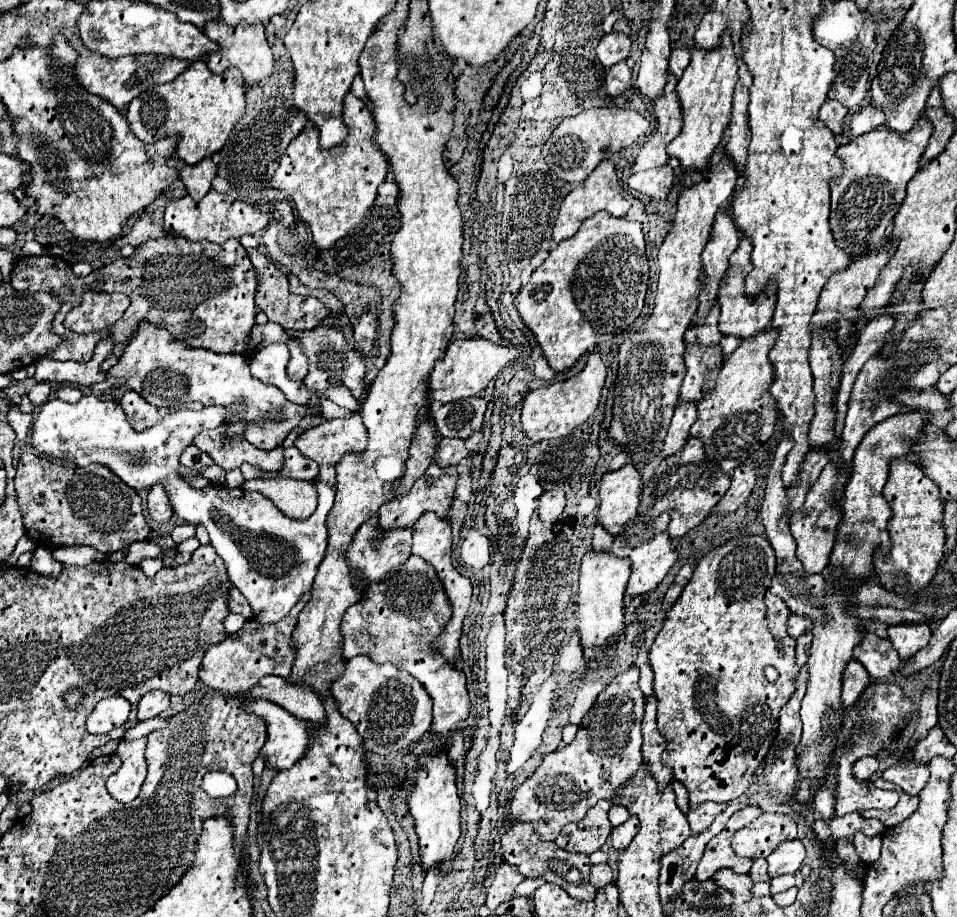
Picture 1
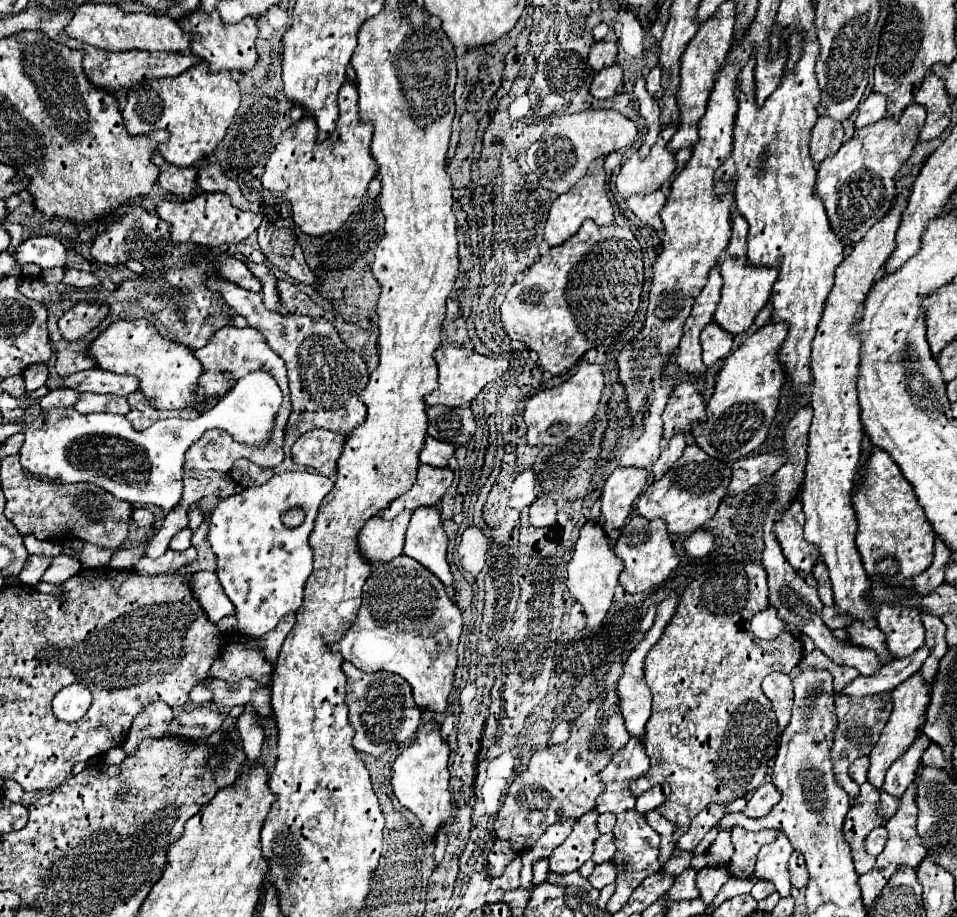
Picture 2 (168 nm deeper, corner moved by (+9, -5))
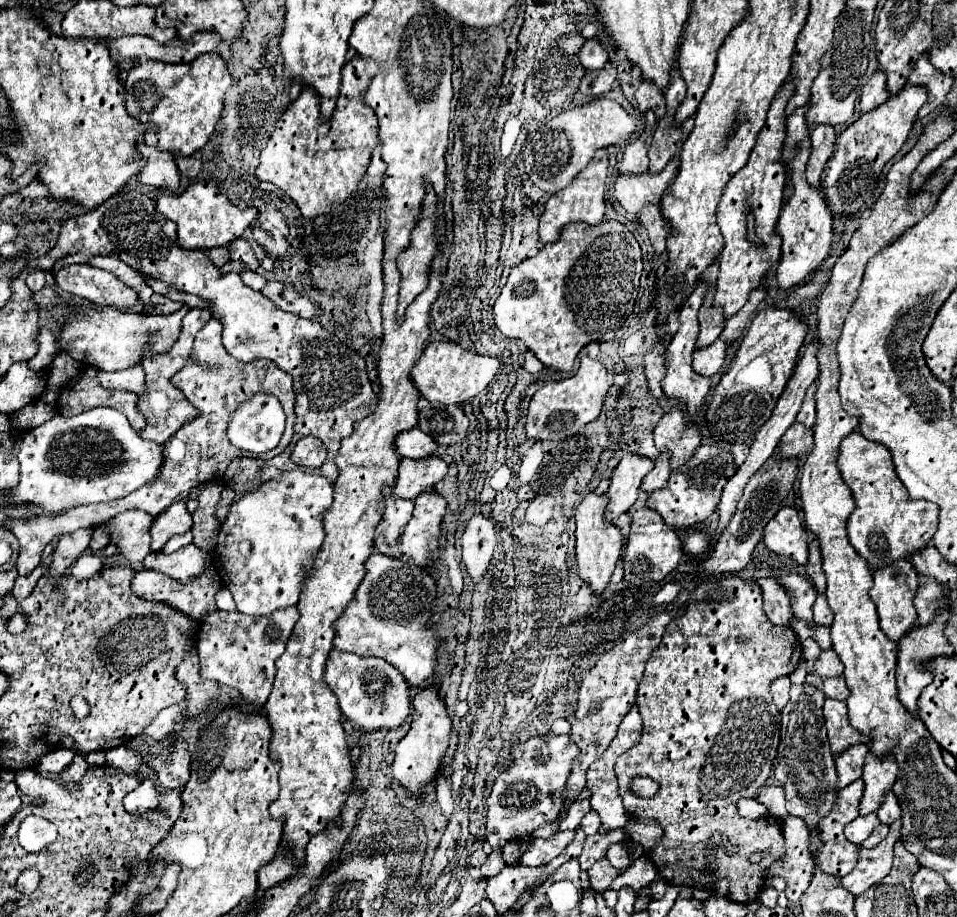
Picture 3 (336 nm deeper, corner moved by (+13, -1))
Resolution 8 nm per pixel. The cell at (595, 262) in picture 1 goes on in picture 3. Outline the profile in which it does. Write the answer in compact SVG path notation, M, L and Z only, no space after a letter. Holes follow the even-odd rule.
M605 220L597 226L569 224L561 230L555 244L545 244L537 256L517 264L503 286L493 314L495 324L507 338L519 338L549 368L569 372L583 346L589 342L605 342L615 336L623 322L631 316L641 278L641 248L635 236L617 220Z

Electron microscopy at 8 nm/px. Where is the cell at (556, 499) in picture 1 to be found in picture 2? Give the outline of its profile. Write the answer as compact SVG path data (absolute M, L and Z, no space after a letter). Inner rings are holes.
M549 496L537 498L537 500L531 504L529 518L531 518L531 524L533 524L533 526L539 526L539 528L541 528L541 526L551 526L551 524L555 524L555 520L557 520L555 500L549 498Z

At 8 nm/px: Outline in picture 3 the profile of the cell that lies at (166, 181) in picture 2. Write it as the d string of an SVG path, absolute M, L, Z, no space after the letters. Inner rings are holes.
M137 142L139 154L145 158L145 166L139 170L137 180L141 184L157 186L157 188L179 188L179 170L171 152L161 152L159 148Z

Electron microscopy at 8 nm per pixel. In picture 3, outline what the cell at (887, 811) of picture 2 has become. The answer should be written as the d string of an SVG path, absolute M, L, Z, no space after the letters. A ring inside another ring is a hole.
M867 814L867 816L859 816L855 818L851 824L845 826L845 836L849 842L855 842L855 844L861 844L863 840L869 838L869 834L873 832L875 826L879 826L879 818L877 814Z

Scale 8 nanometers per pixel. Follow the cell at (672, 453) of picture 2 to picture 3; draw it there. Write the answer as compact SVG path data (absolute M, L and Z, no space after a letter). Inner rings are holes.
M659 454L655 460L655 468L643 478L641 490L643 492L655 492L667 486L669 480L669 454Z

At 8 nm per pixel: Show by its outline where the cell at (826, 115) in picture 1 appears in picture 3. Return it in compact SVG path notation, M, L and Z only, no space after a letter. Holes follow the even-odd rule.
M819 124L815 126L815 130L811 132L811 156L807 162L807 180L813 188L821 190L821 174L825 170L827 160L833 156L833 148L835 148L835 130L833 126L827 124Z

